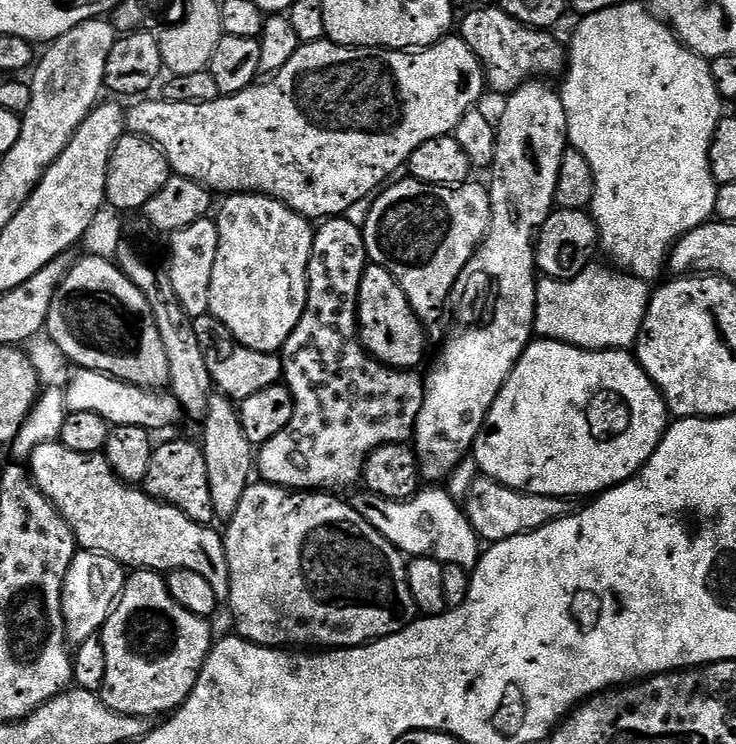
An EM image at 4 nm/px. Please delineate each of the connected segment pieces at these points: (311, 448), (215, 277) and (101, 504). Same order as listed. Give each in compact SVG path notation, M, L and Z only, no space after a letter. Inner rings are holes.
M362 350L360 364L350 364L336 374L338 380L319 380L316 383L320 412L313 429L302 436L289 452L273 451L264 446L258 452L258 476L265 484L276 484L289 490L340 490L352 488L361 483L365 461L377 448L388 444L408 444L416 431L416 419L424 405L425 381L419 380L412 372L399 372L396 368L387 368L370 358Z
M232 194L225 200L228 201L221 206L220 213L218 208L214 216L218 230L218 254L214 258L214 274L210 278L210 294L215 298L214 315L228 327L232 339L237 340L242 347L260 352L279 353L286 340L300 327L300 319L304 317L308 305L308 263L314 235L313 225L305 217L297 214L293 208L287 208L281 200L273 200L272 197L263 194Z
M59 442L42 444L37 446L30 457L30 475L46 499L60 511L62 518L66 518L77 545L83 551L97 552L114 558L128 570L161 574L176 572L179 568L194 570L202 574L206 582L210 582L217 601L227 601L230 570L223 535L219 531L215 532L215 527L194 522L189 516L182 514L182 510L160 503L159 500L149 496L147 491L124 483L116 476L106 455L83 456L74 450L66 450L66 446Z

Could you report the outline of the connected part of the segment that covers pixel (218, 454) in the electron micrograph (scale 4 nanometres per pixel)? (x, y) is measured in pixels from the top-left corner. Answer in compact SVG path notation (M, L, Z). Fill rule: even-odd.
M216 392L210 396L201 430L204 434L202 447L206 458L207 478L210 479L211 505L214 506L215 517L222 518L221 521L226 522L237 512L242 496L253 483L256 470L256 448L245 438L235 403L223 393L220 395Z

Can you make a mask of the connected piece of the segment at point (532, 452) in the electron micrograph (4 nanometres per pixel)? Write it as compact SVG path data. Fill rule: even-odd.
M547 338L539 339L538 342L536 345L534 345L535 343L529 345L524 356L517 362L506 387L502 389L500 398L494 405L494 415L485 423L484 431L481 432L480 439L476 442L474 457L479 464L479 471L487 479L497 480L499 484L505 484L508 488L513 488L519 492L563 498L575 498L574 496L592 498L637 475L644 463L650 459L654 450L660 445L660 439L663 438L670 425L668 402L654 381L641 368L639 360L636 359L635 355L624 350L585 350L576 347L575 344L566 344L563 340Z

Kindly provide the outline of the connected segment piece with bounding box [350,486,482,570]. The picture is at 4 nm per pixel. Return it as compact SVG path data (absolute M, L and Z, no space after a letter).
M428 486L409 500L363 495L351 497L352 508L358 510L358 514L362 514L362 518L366 518L366 522L370 522L370 526L374 526L374 530L385 536L405 557L429 556L442 565L453 564L467 570L476 567L482 555L482 541L470 526L467 511L448 490Z

